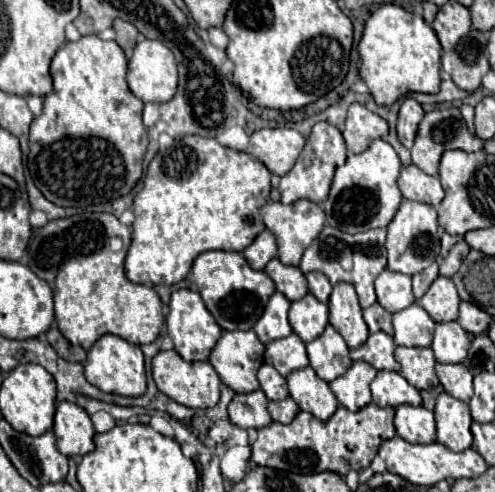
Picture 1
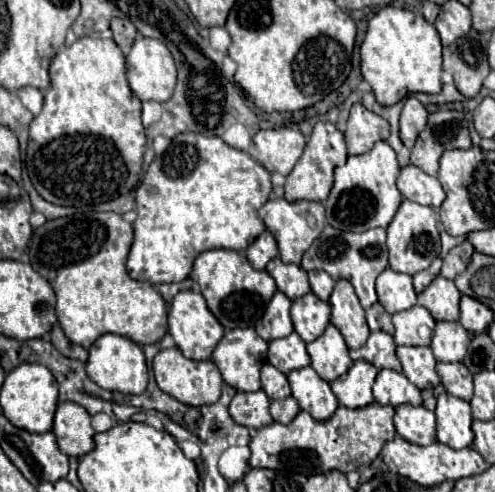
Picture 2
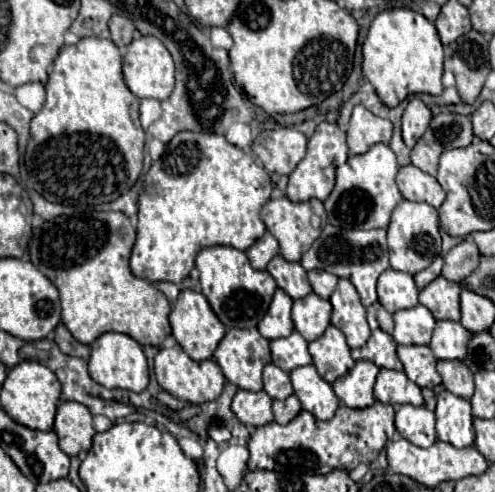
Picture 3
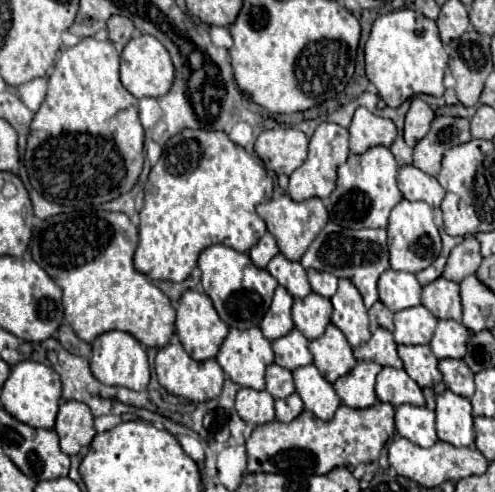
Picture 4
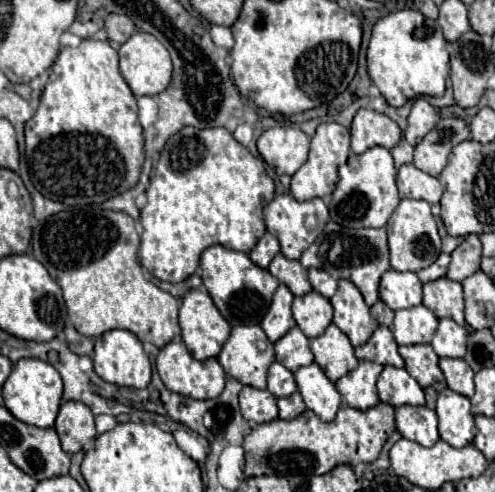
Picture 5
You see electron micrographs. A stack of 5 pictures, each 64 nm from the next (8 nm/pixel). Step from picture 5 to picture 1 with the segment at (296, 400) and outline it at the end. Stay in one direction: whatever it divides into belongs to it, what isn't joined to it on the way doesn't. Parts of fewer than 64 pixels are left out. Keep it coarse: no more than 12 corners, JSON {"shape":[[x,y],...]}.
{"shape":[[292,398],[270,402],[272,420],[290,424],[298,414]]}

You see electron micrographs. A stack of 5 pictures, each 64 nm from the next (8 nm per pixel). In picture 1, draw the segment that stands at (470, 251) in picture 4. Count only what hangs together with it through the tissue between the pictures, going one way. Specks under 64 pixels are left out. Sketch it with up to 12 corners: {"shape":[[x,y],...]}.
{"shape":[[464,242],[448,252],[440,262],[440,276],[454,276],[468,256]]}

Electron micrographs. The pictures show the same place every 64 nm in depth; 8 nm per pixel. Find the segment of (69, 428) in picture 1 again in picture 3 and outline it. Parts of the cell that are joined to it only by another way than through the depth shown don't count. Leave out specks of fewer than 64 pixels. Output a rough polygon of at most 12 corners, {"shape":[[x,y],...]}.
{"shape":[[80,402],[58,406],[54,430],[68,456],[90,450],[90,410]]}

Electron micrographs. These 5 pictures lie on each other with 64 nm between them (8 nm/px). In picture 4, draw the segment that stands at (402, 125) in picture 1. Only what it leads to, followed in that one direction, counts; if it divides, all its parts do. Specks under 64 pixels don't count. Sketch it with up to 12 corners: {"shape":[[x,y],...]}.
{"shape":[[414,98],[406,114],[404,140],[414,146],[434,120],[434,110]]}

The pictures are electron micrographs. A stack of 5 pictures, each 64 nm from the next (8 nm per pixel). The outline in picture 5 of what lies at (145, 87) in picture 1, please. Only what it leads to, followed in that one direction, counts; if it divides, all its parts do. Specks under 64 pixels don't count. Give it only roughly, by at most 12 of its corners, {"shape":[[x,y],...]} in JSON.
{"shape":[[146,32],[118,50],[134,96],[160,94],[172,76],[168,50]]}

